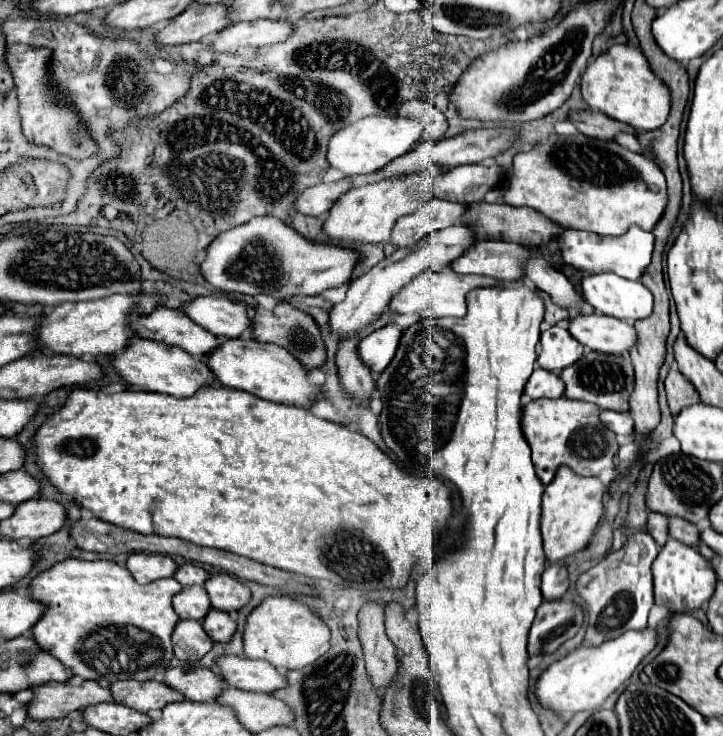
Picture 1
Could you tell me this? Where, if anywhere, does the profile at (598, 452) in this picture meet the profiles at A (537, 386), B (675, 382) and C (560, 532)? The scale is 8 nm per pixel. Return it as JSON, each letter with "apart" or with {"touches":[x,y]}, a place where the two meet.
{"A":{"touches":[547,398]},"B":"apart","C":{"touches":[573,472]}}

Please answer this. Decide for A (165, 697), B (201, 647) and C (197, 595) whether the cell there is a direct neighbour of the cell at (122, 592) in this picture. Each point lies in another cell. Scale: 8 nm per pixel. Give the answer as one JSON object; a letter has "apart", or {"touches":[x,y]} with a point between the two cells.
{"A":{"touches":[132,679]},"B":{"touches":[171,639]},"C":{"touches":[172,604]}}

